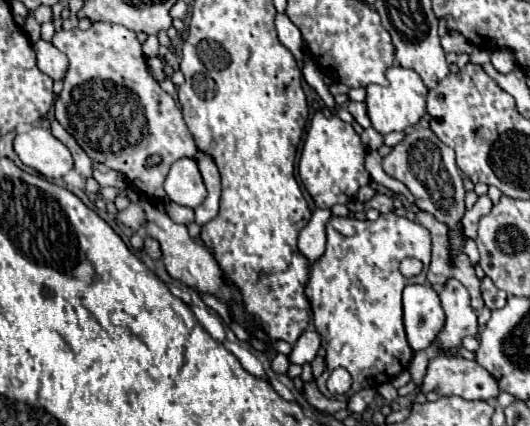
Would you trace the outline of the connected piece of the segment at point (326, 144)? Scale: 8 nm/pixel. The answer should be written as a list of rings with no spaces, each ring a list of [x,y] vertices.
[[[322,112],[314,114],[306,132],[298,174],[316,208],[332,208],[334,204],[350,204],[354,200],[356,192],[370,182],[370,174],[364,168],[364,156],[366,148],[352,124],[340,120],[338,116],[324,118]]]

